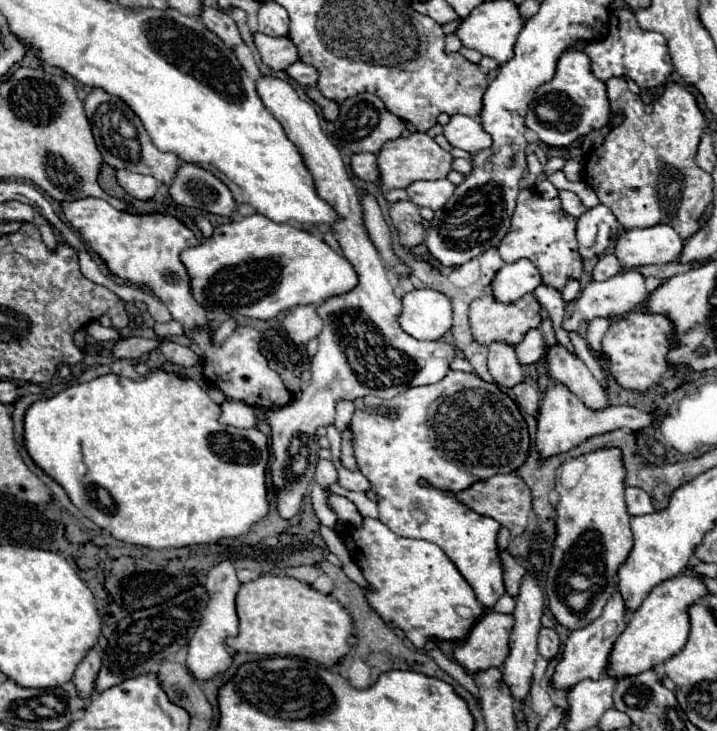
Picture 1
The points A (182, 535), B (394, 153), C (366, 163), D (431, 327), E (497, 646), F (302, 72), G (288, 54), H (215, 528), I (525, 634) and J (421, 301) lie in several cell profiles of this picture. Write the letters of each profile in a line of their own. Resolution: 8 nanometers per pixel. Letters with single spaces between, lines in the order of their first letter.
A H
B
C
D J
E
F
G
I

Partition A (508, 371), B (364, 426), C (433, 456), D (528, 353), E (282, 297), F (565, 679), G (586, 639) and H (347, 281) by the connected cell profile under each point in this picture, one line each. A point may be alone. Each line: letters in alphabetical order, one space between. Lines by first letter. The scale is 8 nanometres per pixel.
A
B C
D
E H
F G

